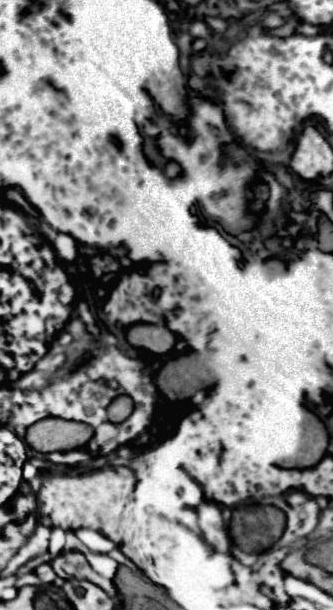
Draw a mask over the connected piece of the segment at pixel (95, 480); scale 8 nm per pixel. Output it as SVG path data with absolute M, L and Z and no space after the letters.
M127 466L101 468L85 474L65 476L65 474L43 474L43 490L37 492L37 520L43 526L59 526L63 530L91 528L119 544L119 534L115 532L115 522L123 512L123 506L131 500L135 488L135 474Z

